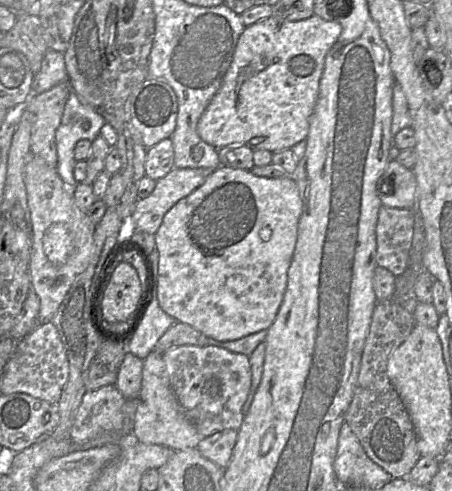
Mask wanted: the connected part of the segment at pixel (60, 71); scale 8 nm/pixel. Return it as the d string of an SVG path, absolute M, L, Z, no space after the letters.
M49 49L42 60L40 70L35 74L32 95L40 94L60 83L67 82L64 54Z

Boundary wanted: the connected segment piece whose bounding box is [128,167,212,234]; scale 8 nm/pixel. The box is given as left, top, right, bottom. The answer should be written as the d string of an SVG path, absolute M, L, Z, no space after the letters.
M174 167L167 175L156 180L152 193L138 199L129 220L128 230L155 234L164 215L206 180L212 170L205 168Z

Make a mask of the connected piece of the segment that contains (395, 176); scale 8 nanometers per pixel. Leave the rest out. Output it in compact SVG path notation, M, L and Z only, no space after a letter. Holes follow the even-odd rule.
M396 159L389 160L379 178L381 204L392 208L413 209L416 206L416 190L417 181L412 169L404 167ZM384 186L388 187L389 193L386 194Z

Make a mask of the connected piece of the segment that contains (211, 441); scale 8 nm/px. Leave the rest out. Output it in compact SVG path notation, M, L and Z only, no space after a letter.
M223 430L203 438L196 449L203 457L225 469L232 458L237 436L237 430Z

